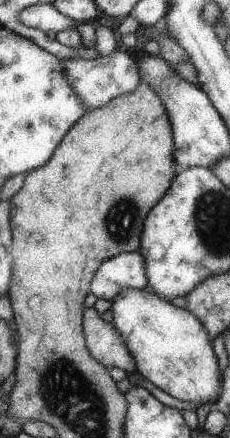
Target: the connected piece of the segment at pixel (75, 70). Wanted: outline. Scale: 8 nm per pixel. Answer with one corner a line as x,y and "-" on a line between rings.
116,51
108,55
101,55
94,59
61,59
64,67
64,77
75,91
76,96
84,102
88,110
108,104
115,97
123,93
132,93
140,82
140,65
135,57

